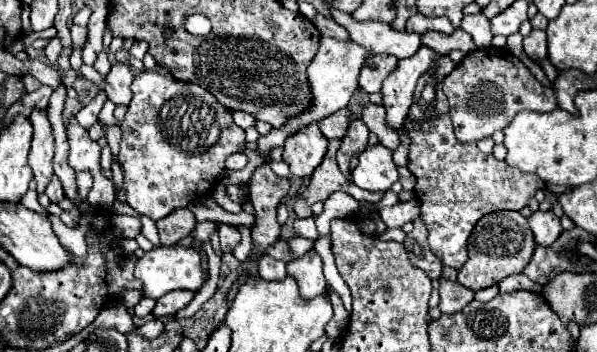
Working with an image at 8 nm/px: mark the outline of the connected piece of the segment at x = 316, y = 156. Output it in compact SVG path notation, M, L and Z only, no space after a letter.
M312 123L304 131L290 135L284 143L284 161L290 165L294 177L310 177L312 171L322 163L328 139L320 133L318 125Z

